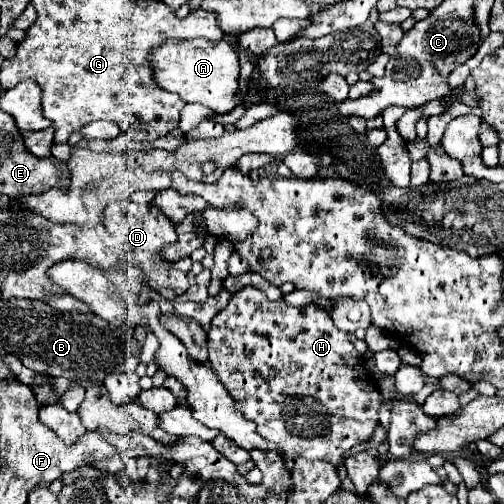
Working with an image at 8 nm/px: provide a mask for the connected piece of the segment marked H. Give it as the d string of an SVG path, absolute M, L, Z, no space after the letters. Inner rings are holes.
M245 286L239 292L233 294L233 298L229 300L229 304L213 318L211 328L207 332L207 344L209 344L209 368L217 374L217 378L221 380L221 384L227 388L227 392L231 394L235 408L251 422L257 424L257 434L263 436L267 442L275 444L275 448L279 450L279 454L285 460L297 460L297 458L305 458L305 460L325 460L329 464L333 464L335 468L339 466L341 456L345 456L347 450L351 450L353 446L365 442L373 432L375 426L379 424L379 406L381 406L381 394L375 386L375 382L367 376L365 368L363 368L363 358L361 354L355 350L355 346L349 342L347 332L339 330L333 320L317 306L305 306L305 308L289 306L285 304L285 300L269 300L261 290L253 288L253 286Z

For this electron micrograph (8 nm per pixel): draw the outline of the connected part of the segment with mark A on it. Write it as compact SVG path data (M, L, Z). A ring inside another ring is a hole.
M203 38L197 40L183 40L183 42L165 42L157 46L153 52L153 72L155 82L169 90L179 94L185 102L199 102L207 108L211 108L217 114L229 114L235 106L243 104L243 96L239 96L239 58L235 48L221 40L221 42L209 42Z

